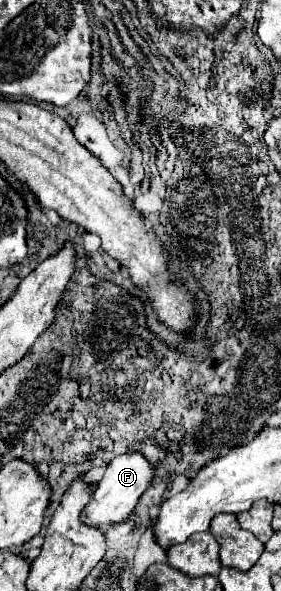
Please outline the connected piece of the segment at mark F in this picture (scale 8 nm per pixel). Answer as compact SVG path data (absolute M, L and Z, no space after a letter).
M127 452L117 456L105 470L105 476L101 478L101 482L97 482L95 492L93 492L93 500L91 504L85 508L85 524L91 526L99 526L105 528L113 522L121 522L127 520L129 514L135 510L139 498L143 496L143 492L149 488L149 484L155 478L155 466L141 454L141 452Z

